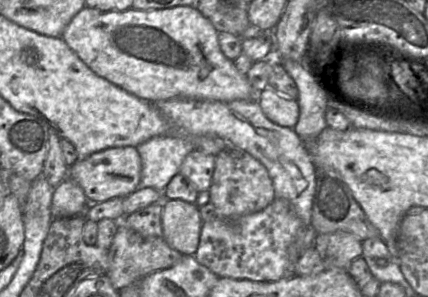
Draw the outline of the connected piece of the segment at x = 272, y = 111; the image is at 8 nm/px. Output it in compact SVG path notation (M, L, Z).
M266 87L258 94L258 103L269 120L294 129L300 115L297 100L281 95L272 87Z

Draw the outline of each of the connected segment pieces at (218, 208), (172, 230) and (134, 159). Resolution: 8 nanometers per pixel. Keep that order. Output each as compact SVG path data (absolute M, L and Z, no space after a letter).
M228 147L216 155L208 202L212 203L217 218L232 219L259 212L275 199L275 191L267 169L250 154L236 147Z
M180 199L163 201L163 238L183 256L195 255L202 224L198 205Z
M113 147L79 159L69 167L68 176L80 185L90 203L97 203L115 197L124 198L136 191L141 179L141 169L141 157L136 147Z

